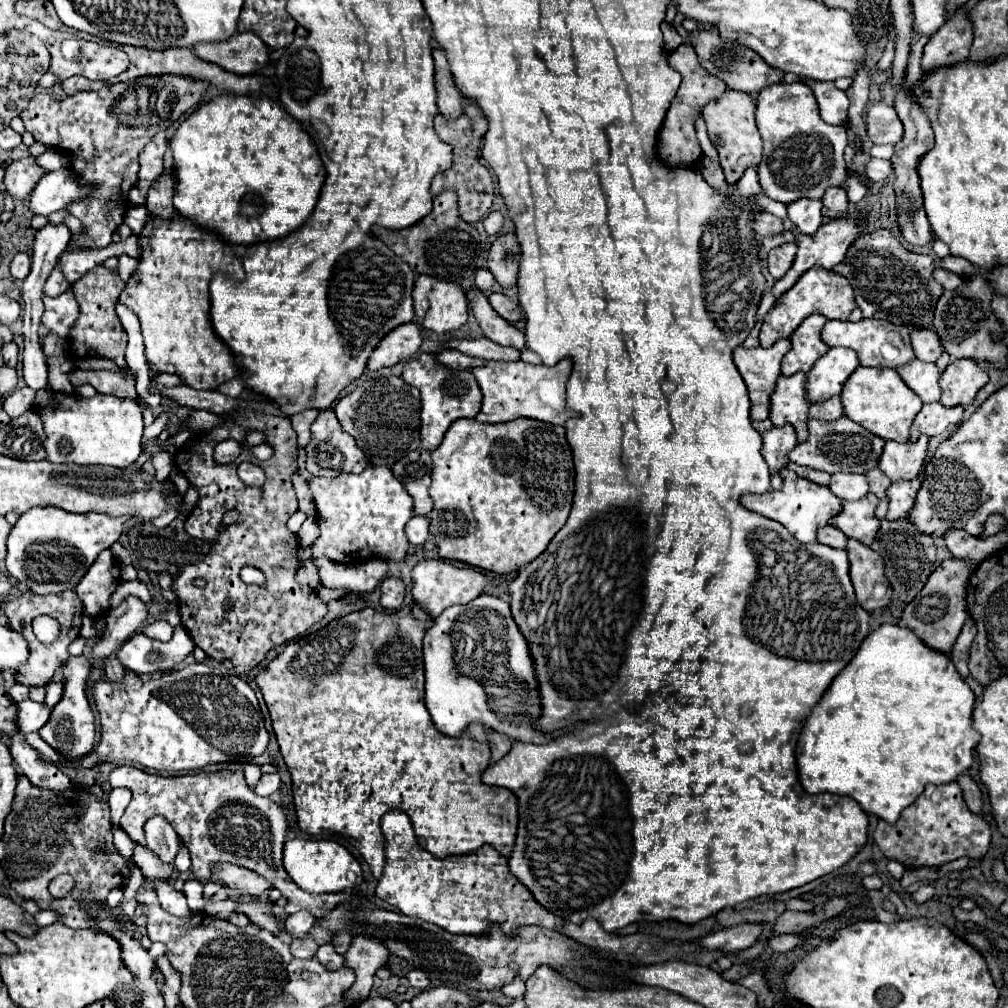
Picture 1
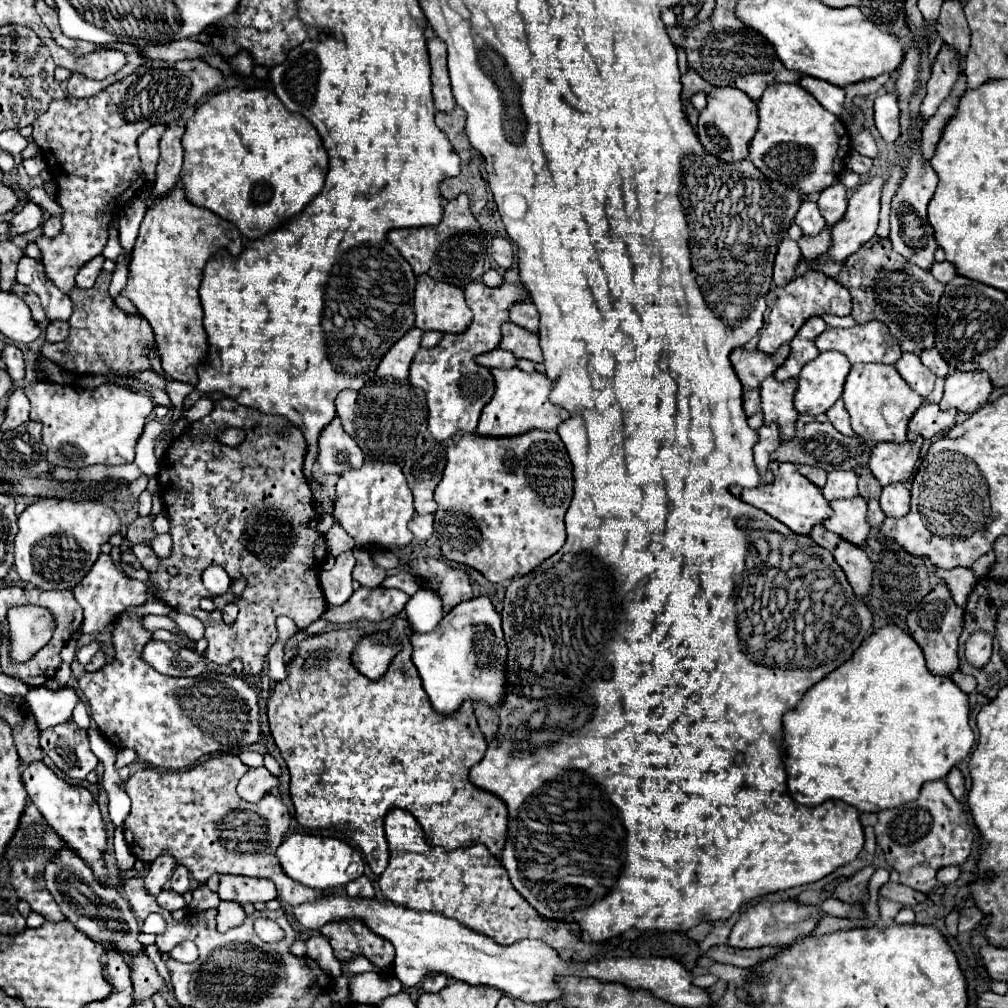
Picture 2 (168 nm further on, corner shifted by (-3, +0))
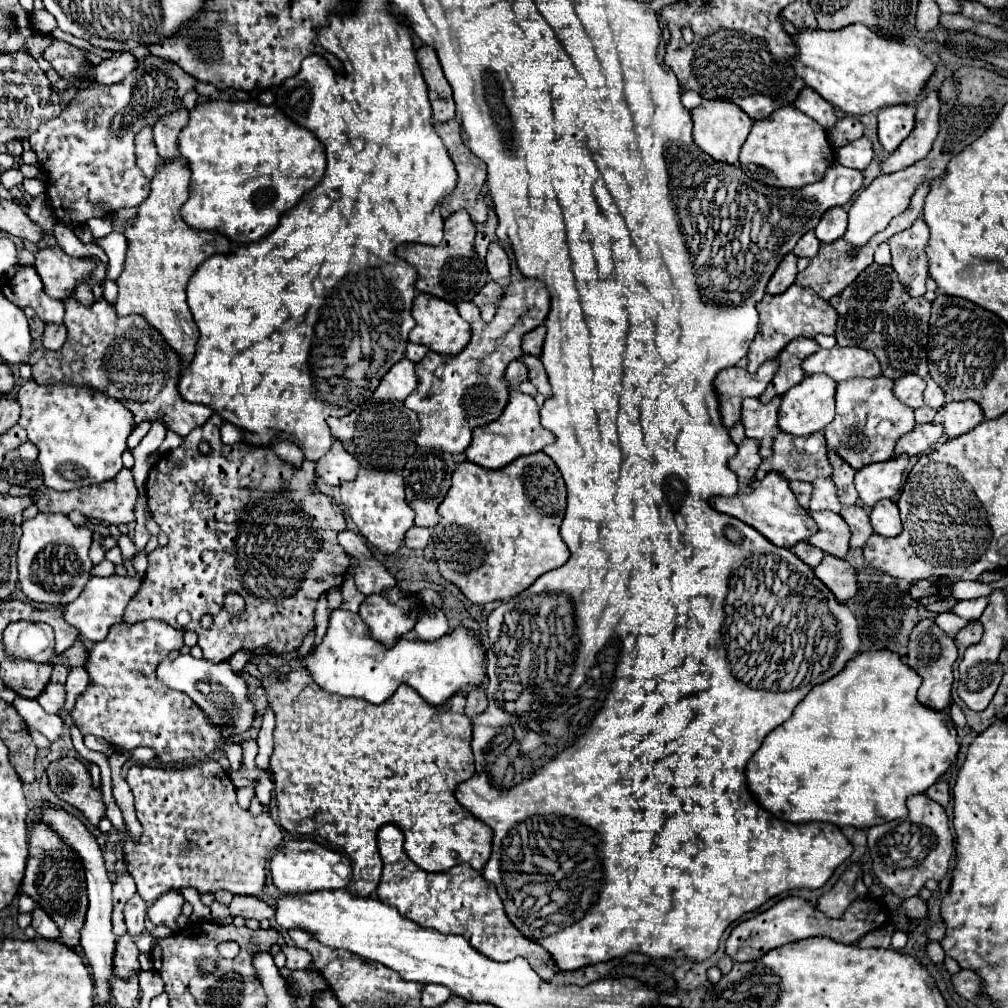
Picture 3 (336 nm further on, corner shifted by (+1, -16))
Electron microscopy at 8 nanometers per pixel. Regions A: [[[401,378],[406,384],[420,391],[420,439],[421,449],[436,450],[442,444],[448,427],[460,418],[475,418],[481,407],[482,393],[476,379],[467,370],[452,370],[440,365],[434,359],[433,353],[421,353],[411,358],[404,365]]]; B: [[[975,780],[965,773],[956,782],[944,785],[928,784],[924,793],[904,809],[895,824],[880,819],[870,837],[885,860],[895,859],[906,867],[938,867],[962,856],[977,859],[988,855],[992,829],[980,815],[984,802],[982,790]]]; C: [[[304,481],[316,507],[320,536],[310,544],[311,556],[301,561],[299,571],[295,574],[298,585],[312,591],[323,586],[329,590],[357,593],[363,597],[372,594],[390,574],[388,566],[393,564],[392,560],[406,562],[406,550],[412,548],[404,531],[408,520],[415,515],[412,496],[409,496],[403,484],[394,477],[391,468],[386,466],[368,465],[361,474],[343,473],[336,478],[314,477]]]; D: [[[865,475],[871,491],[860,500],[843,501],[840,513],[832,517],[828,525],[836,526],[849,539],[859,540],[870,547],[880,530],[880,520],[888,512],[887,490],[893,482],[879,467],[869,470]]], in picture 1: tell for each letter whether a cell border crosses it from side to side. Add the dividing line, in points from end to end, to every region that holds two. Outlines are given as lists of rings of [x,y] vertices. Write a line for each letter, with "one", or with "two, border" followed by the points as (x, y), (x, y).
A: one
B: two, border (957, 782), (963, 792), (965, 804), (979, 815)
C: two, border (390, 562), (376, 557), (355, 562), (318, 558), (314, 562), (322, 585)
D: two, border (871, 491), (878, 500), (874, 512), (880, 519)

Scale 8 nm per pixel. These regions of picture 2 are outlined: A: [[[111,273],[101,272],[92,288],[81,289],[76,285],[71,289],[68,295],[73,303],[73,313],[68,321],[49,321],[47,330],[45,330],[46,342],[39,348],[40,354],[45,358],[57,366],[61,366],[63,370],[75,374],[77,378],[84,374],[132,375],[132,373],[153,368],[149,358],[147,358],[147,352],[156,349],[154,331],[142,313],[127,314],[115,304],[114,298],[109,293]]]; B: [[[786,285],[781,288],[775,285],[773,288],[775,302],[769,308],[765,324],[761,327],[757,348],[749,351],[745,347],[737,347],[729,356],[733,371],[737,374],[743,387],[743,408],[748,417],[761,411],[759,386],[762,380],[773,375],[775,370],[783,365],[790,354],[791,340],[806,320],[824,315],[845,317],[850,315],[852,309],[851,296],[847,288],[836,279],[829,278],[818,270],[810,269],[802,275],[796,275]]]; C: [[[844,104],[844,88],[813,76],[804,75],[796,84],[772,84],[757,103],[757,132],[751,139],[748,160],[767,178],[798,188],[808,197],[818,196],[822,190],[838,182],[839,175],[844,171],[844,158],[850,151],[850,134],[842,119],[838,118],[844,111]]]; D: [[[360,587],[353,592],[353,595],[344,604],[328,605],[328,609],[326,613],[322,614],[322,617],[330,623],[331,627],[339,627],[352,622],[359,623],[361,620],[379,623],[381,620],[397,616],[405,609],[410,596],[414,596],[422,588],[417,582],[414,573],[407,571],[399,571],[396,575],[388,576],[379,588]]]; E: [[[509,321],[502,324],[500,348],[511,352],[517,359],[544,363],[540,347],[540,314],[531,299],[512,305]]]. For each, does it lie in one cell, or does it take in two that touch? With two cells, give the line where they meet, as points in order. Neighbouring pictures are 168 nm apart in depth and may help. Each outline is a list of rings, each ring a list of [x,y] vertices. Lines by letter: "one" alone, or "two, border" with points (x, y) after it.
A: two, border (68, 320), (69, 329), (64, 339), (60, 342), (46, 341)
B: two, border (789, 343), (783, 343), (771, 353), (764, 353), (756, 349)
C: two, border (797, 83), (817, 100), (837, 117)
D: two, border (379, 587), (401, 589), (409, 596)
E: two, border (509, 321), (524, 327), (538, 334)

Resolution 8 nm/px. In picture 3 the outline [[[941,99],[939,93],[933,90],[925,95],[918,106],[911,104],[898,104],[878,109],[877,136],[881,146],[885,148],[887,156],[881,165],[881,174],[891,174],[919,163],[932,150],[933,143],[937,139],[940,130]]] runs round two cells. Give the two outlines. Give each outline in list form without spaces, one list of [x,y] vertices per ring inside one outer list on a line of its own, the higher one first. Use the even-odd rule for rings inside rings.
[[[933,90],[916,106],[915,125],[897,150],[887,155],[881,165],[881,174],[891,174],[919,163],[932,150],[940,130],[941,99]]]
[[[898,104],[878,109],[877,136],[887,155],[891,155],[903,140],[910,136],[915,125],[915,114],[916,108],[911,104]]]

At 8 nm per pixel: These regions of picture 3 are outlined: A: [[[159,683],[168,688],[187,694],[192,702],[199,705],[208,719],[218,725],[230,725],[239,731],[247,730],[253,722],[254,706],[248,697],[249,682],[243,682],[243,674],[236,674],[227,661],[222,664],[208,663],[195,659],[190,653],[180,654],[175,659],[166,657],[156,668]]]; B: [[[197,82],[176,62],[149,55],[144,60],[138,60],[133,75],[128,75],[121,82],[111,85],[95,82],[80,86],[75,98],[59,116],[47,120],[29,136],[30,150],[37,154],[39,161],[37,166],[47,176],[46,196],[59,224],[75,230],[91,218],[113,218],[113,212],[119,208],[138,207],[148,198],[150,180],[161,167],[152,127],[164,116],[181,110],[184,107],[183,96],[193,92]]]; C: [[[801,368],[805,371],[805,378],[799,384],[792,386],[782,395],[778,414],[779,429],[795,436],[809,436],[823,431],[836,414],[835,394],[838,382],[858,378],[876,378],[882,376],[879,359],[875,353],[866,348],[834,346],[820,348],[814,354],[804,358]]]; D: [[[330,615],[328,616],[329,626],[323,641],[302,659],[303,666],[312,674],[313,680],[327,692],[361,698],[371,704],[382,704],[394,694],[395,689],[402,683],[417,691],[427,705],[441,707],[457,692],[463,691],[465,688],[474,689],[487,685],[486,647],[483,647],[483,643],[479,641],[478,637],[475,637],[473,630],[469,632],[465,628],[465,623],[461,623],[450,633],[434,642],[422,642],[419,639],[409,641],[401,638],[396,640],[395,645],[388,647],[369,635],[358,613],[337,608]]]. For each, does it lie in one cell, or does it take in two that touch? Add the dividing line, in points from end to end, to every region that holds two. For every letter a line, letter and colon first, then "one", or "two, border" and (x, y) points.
A: one
B: two, border (151, 127), (146, 126), (134, 138), (136, 165), (149, 180)
C: two, border (806, 375), (817, 372), (826, 373), (837, 382)
D: one

